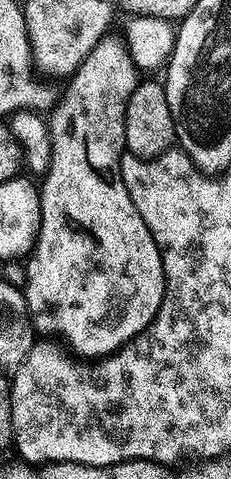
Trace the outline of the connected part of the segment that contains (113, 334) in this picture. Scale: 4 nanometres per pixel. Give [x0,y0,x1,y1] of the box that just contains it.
[22,34,164,358]

